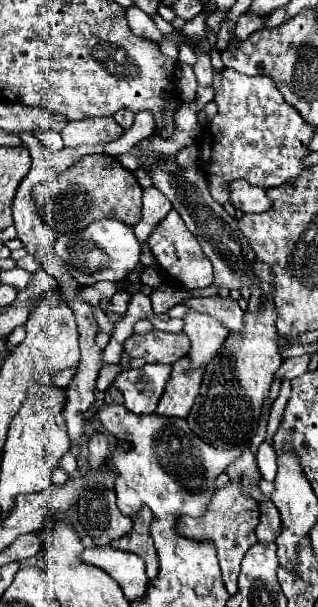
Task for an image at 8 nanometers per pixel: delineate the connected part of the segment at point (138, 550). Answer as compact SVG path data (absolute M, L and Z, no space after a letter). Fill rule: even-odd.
M142 507L142 511L138 511L138 515L134 517L134 527L128 535L124 535L122 539L114 539L114 543L110 543L116 549L124 549L124 551L132 551L136 555L140 555L146 561L146 575L148 579L154 579L158 575L158 557L156 557L156 549L150 537L150 523L152 523L154 515L150 511L150 507Z

